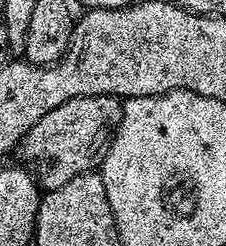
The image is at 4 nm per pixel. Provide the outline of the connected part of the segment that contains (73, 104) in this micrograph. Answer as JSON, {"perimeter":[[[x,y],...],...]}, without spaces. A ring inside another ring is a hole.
{"perimeter":[[[78,95],[45,113],[45,117],[25,133],[17,155],[24,159],[24,164],[35,166],[38,186],[44,192],[61,189],[61,185],[73,181],[73,177],[94,172],[102,164],[122,120],[123,103],[116,96]]]}

